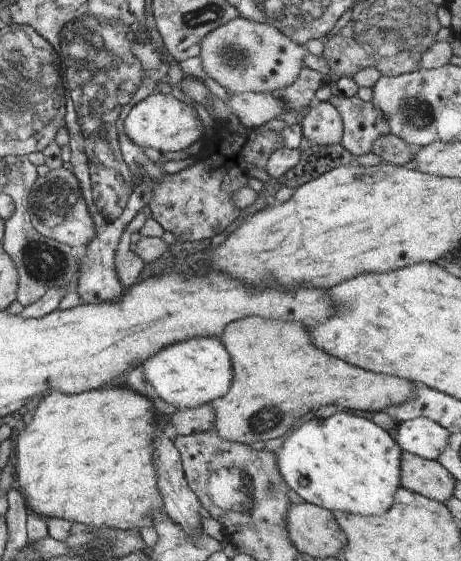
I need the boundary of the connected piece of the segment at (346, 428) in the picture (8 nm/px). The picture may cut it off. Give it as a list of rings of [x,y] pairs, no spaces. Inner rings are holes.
[[[339,410],[329,418],[313,418],[293,428],[281,447],[275,452],[279,474],[288,488],[297,493],[305,503],[310,503],[331,512],[340,511],[361,516],[385,514],[394,502],[393,496],[400,488],[402,450],[389,432],[372,420]]]

